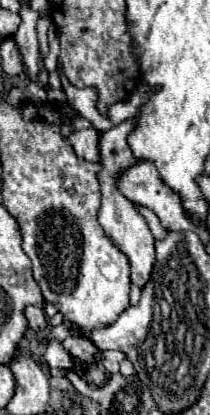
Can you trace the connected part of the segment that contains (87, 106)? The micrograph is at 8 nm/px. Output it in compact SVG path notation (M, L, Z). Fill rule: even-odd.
M61 63L57 65L57 71L59 71L61 83L63 83L63 91L65 91L65 95L67 95L67 101L75 107L75 111L77 111L83 119L87 119L87 121L91 123L91 127L97 129L97 131L107 131L107 129L111 129L111 127L113 127L111 121L109 121L107 117L99 115L99 111L97 111L97 107L95 107L95 89L93 89L93 87L83 87L83 89L79 89L79 87L71 85L71 83L67 81L65 73L63 73Z

